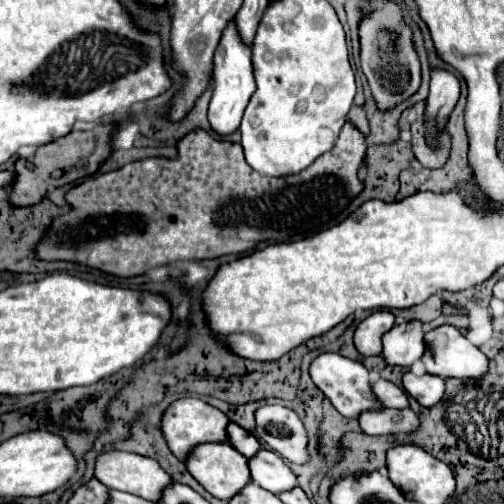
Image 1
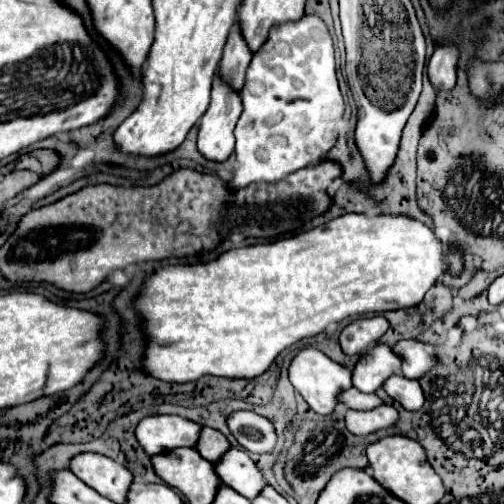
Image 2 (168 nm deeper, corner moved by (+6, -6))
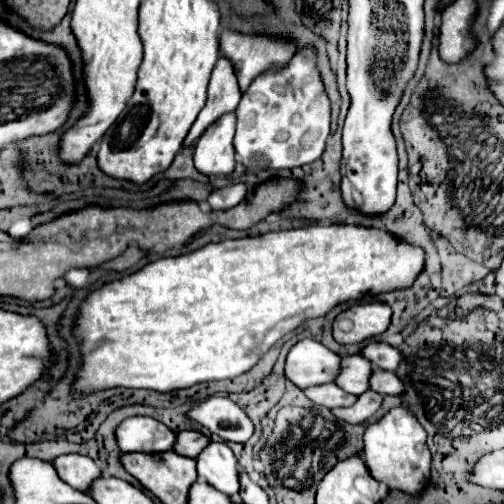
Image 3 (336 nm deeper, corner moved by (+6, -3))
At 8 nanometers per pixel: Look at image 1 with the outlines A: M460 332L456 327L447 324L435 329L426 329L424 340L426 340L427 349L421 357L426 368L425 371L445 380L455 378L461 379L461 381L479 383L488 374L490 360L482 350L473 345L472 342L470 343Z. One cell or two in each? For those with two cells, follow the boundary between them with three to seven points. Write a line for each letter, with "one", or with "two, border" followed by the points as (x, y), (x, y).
A: one

